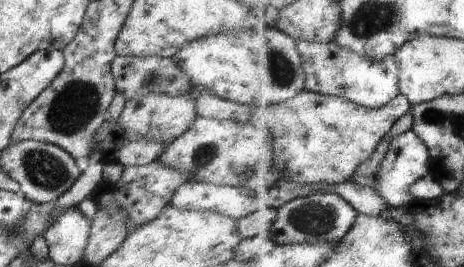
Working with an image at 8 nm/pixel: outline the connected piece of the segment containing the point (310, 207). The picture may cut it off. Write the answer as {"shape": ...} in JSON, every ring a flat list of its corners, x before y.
{"shape":[[323,191,305,198,295,198,279,209,277,222,274,222,270,237,277,245,315,244,317,242,341,243,358,222,360,212,347,200,336,193]]}

